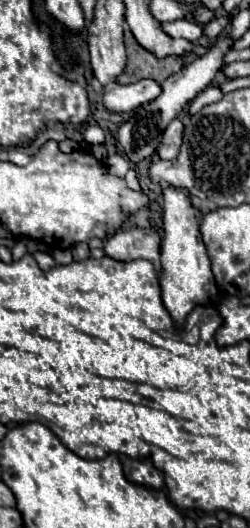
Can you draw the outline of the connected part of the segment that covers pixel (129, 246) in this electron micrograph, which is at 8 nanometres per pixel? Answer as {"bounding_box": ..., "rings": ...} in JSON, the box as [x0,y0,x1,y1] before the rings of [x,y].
{"bounding_box":[104,226,160,270],"rings":[[[156,226],[116,232],[104,242],[104,252],[118,262],[144,258],[150,260],[156,270],[160,270],[160,232]]]}

